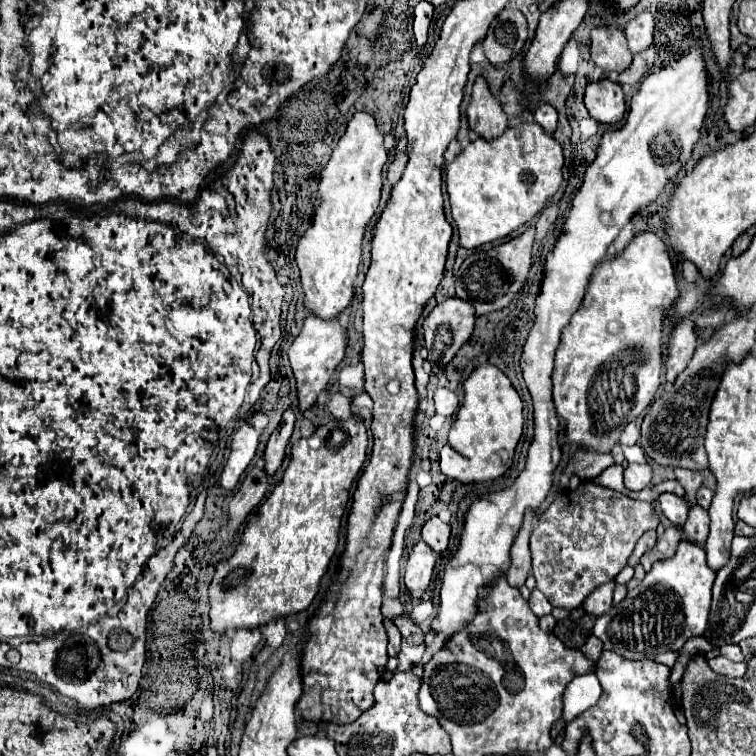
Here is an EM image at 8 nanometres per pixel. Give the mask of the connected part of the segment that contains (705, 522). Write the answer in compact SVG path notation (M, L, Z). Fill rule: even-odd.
M694 505L690 509L690 515L688 515L688 521L684 525L684 535L688 541L696 541L696 543L702 543L708 539L708 525L710 525L710 517L708 517L708 511L702 509L700 505Z

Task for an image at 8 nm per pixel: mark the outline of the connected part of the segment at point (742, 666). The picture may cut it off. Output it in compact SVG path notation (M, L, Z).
M716 657L716 659L708 659L708 665L714 673L718 675L724 675L724 677L742 677L748 669L748 663L742 661L742 663L734 663L726 657Z

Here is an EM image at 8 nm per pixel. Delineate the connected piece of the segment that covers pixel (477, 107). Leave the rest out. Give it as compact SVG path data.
M478 77L474 83L466 117L470 129L484 139L494 139L508 129L508 115L502 111L502 105L496 101L496 97L492 97L482 77Z

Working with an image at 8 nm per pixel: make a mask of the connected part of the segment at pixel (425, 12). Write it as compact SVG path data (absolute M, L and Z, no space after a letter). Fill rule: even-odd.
M420 1L414 7L414 37L416 43L422 47L426 43L426 35L428 35L428 25L432 21L432 13L434 13L434 5L428 1Z

